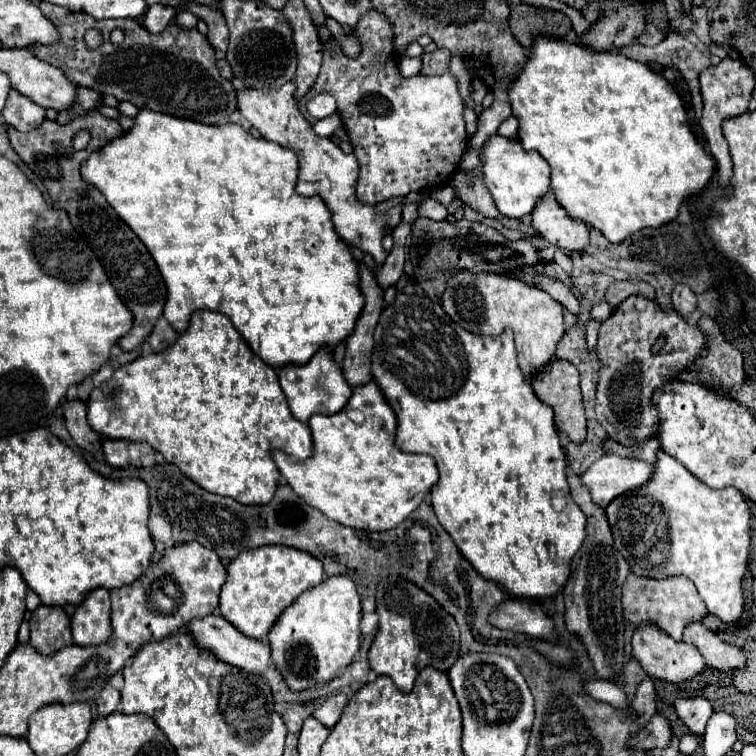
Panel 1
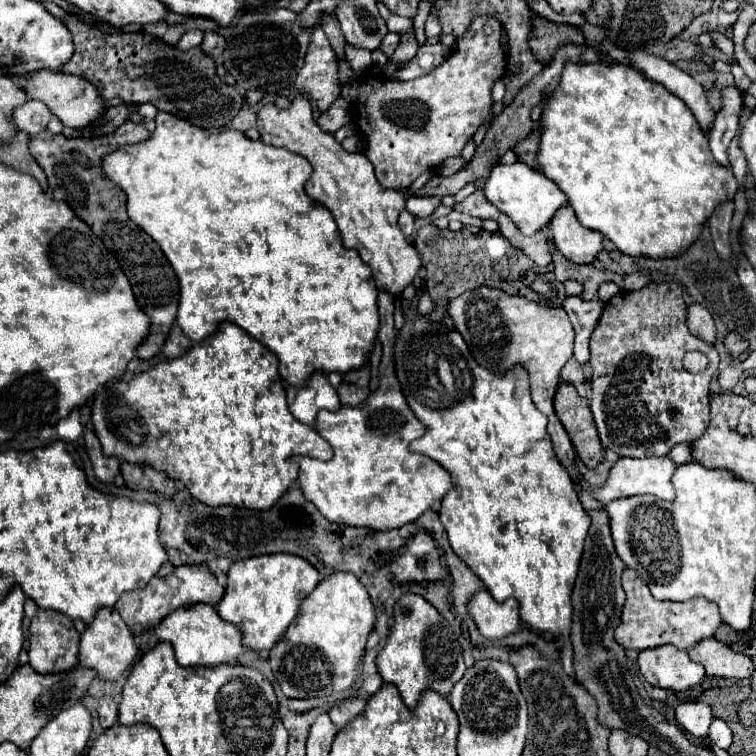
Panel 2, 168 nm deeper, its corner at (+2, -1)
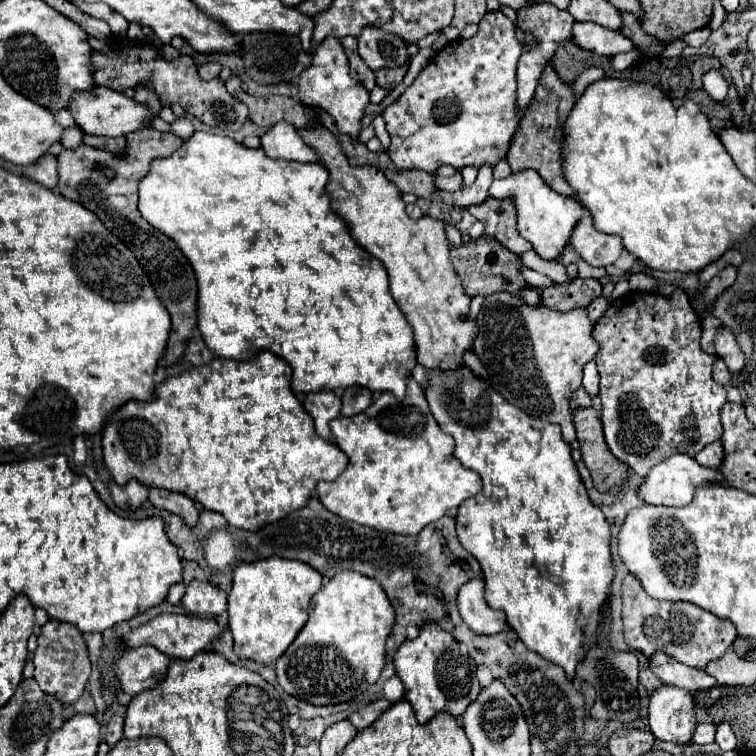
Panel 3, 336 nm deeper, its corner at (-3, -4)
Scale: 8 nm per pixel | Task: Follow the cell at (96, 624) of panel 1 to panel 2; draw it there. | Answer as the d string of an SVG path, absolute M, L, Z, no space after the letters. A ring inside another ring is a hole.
M101 609L95 617L95 621L87 627L87 631L81 635L81 647L79 647L79 659L81 667L93 669L97 673L97 679L103 681L117 681L123 677L123 673L143 655L141 647L135 641L135 635L129 635L129 627L121 619L121 615L115 609Z

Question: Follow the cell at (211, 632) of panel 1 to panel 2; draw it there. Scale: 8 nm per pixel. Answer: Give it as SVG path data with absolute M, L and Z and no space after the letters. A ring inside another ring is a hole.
M193 603L189 607L181 607L181 611L173 611L167 615L157 627L155 635L159 641L169 641L175 649L175 659L183 667L189 665L221 665L221 663L235 663L235 659L245 651L241 643L241 633L231 623L225 623L217 611L205 603Z

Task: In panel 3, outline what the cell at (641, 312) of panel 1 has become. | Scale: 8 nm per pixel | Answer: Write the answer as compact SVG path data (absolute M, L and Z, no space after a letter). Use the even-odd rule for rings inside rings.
M674 290L674 294L670 296L662 296L662 294L644 294L644 292L628 292L622 298L614 300L608 310L604 312L604 316L594 324L592 330L592 338L598 342L600 350L596 354L596 364L598 364L598 372L600 372L600 398L602 398L602 424L604 424L604 436L606 436L606 444L610 448L610 452L624 464L630 464L630 468L638 474L638 476L646 476L650 466L666 460L672 454L688 454L688 456L696 456L704 446L720 440L722 436L722 424L720 424L720 408L726 402L726 390L724 386L716 384L712 380L712 366L716 362L714 354L706 354L700 350L700 318L694 312L690 298L684 290Z

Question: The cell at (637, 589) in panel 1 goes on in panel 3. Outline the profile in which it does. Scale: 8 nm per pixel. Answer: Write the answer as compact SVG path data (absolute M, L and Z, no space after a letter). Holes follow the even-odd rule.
M628 574L622 582L622 620L624 640L632 650L640 650L644 656L652 656L662 650L674 656L678 662L692 668L706 668L706 662L720 658L736 638L736 628L724 618L718 618L694 604L686 602L660 602L646 594L642 582Z

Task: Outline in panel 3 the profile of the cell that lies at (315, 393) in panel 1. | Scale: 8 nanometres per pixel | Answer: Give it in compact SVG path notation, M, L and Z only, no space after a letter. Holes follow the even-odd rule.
M318 392L318 394L308 394L304 398L304 410L312 416L316 432L322 438L330 438L330 426L328 422L340 416L342 402L334 392Z

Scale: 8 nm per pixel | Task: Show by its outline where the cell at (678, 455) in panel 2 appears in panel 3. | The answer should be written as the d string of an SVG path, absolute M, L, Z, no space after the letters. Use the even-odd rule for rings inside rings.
M720 440L718 442L712 442L710 446L706 446L704 450L700 450L694 460L698 464L702 464L704 468L718 468L720 462L722 462L722 444Z

